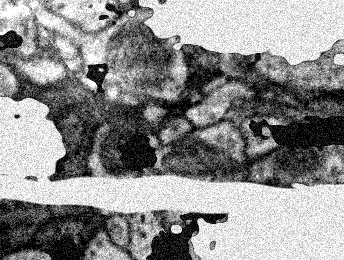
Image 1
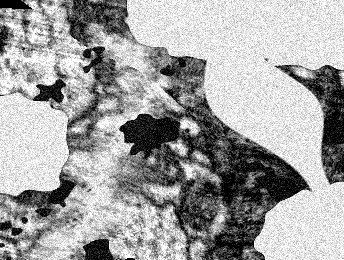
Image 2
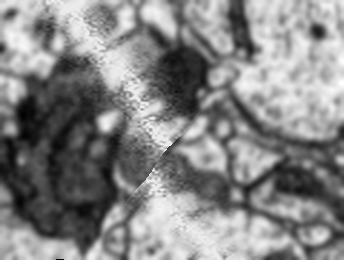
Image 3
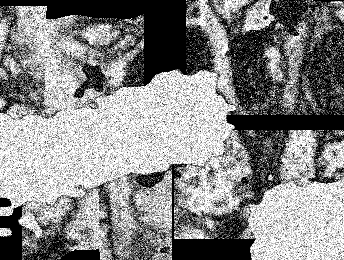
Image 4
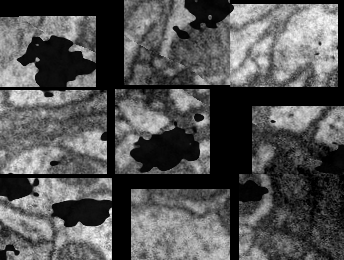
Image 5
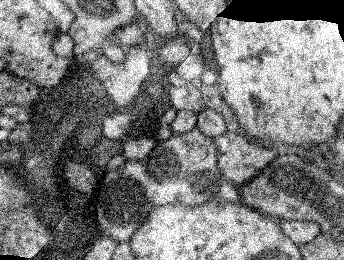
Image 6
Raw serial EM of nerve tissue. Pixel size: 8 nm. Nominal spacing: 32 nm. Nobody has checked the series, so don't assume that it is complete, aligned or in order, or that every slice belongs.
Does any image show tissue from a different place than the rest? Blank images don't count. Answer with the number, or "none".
4

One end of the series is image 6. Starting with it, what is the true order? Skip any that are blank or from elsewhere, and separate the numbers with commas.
6, 3, 2, 1, 5

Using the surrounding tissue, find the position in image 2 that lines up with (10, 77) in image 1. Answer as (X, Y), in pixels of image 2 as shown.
(343, 75)

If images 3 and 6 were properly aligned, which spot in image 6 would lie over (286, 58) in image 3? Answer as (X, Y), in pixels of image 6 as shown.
(276, 54)

